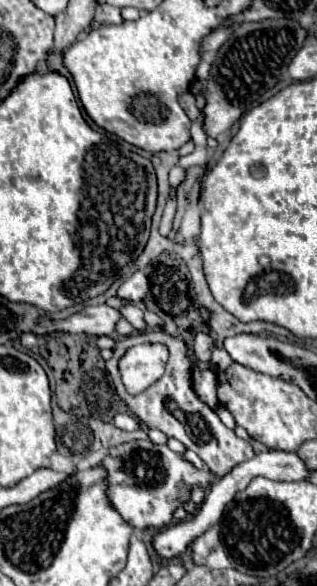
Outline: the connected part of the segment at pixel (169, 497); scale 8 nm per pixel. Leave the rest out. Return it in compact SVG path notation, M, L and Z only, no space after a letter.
M134 440L112 448L110 454L102 460L102 466L108 470L108 498L112 506L130 526L138 530L162 528L170 524L172 512L190 500L190 490L196 484L208 486L216 478L210 474L210 470L198 470L168 446L158 446L150 440Z

